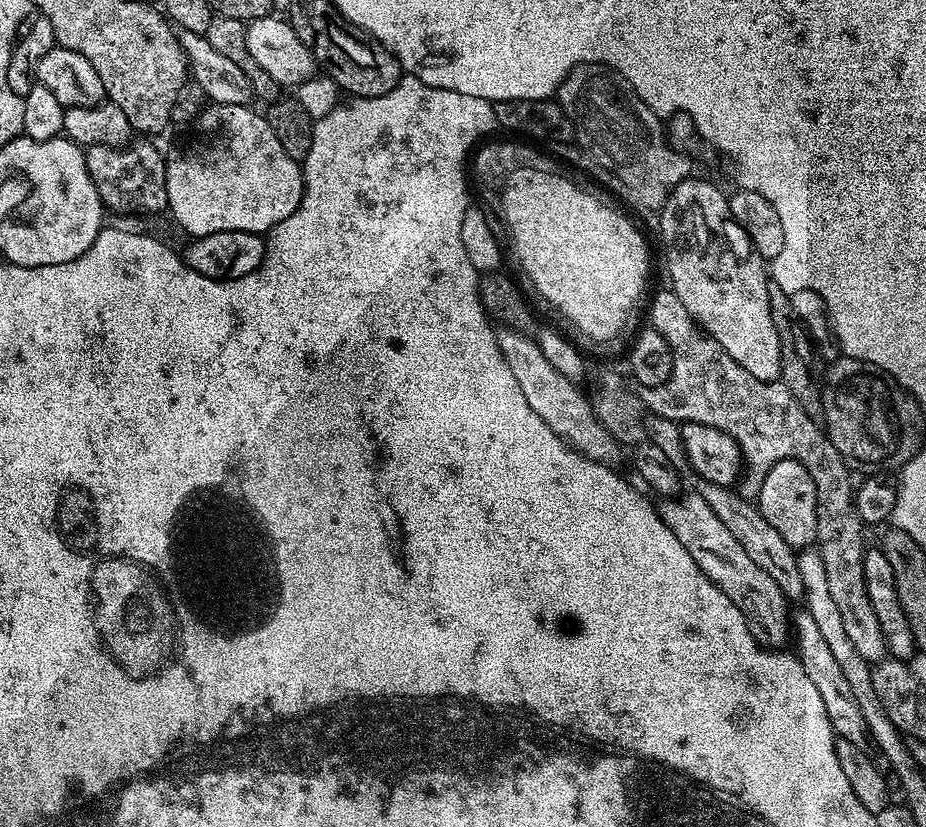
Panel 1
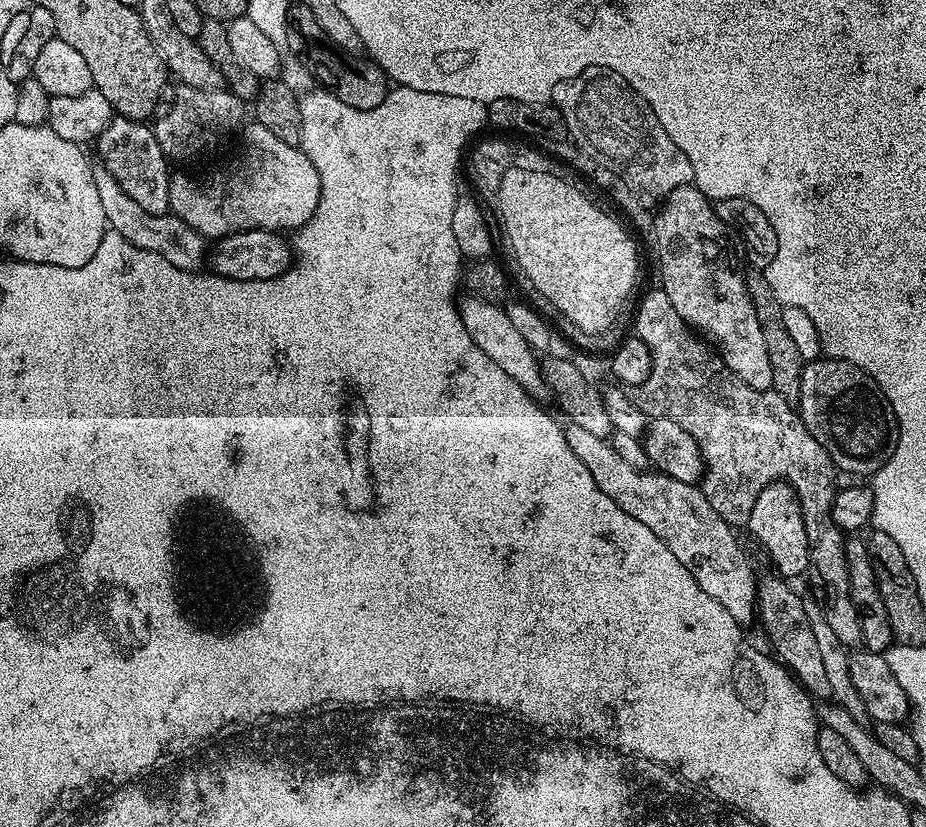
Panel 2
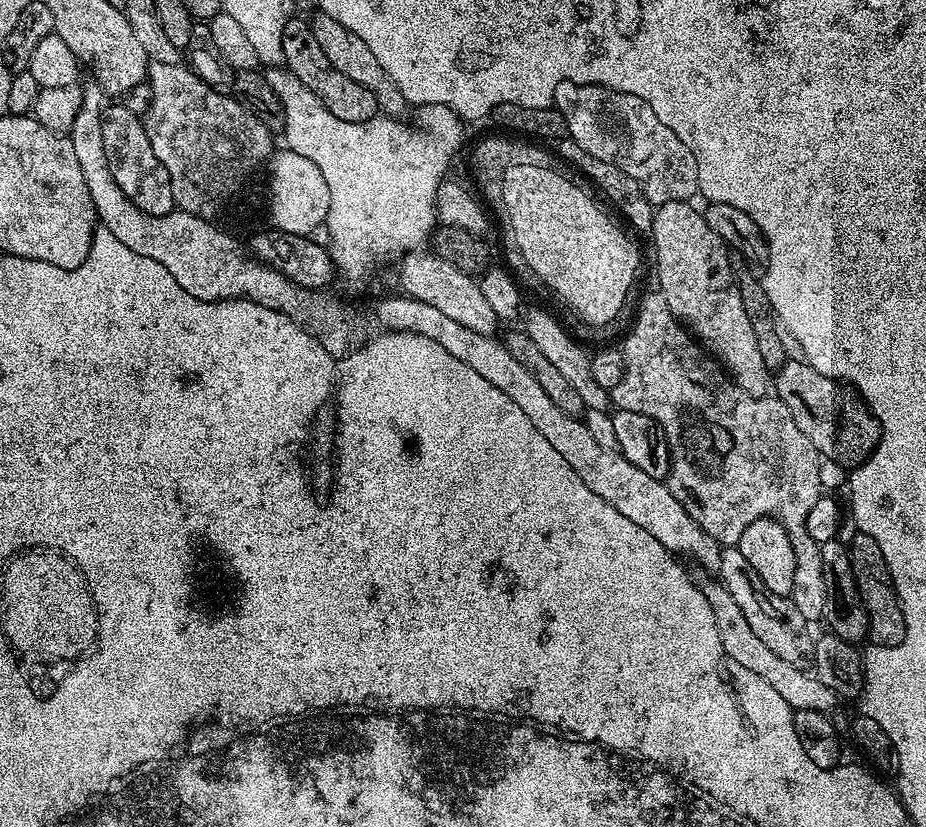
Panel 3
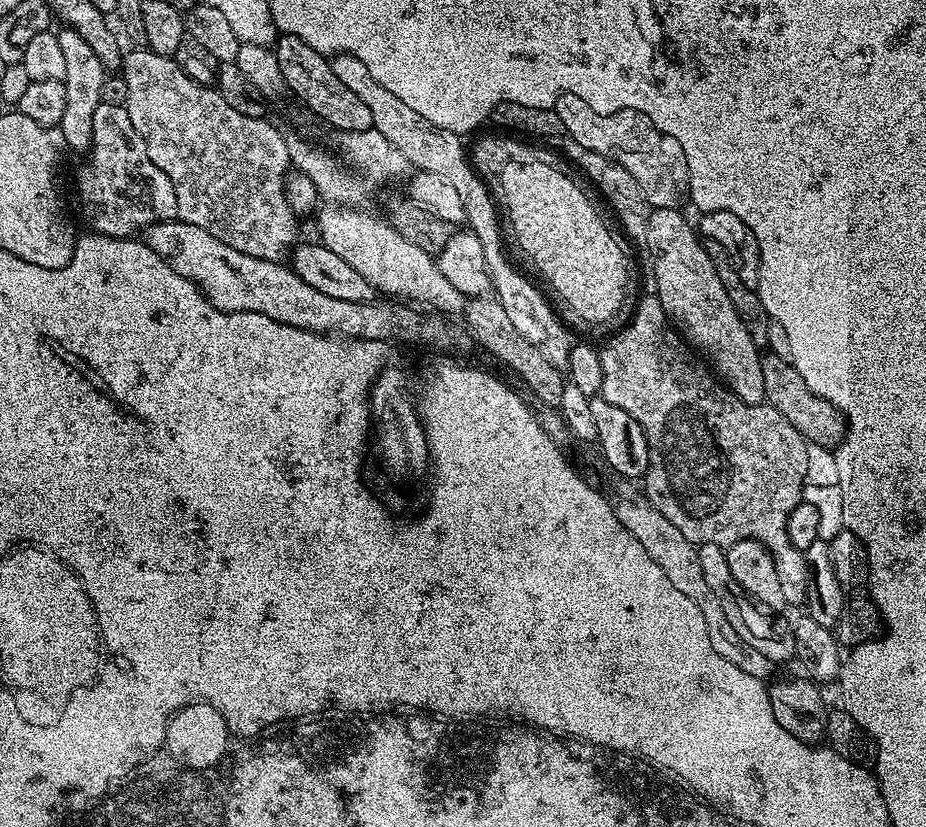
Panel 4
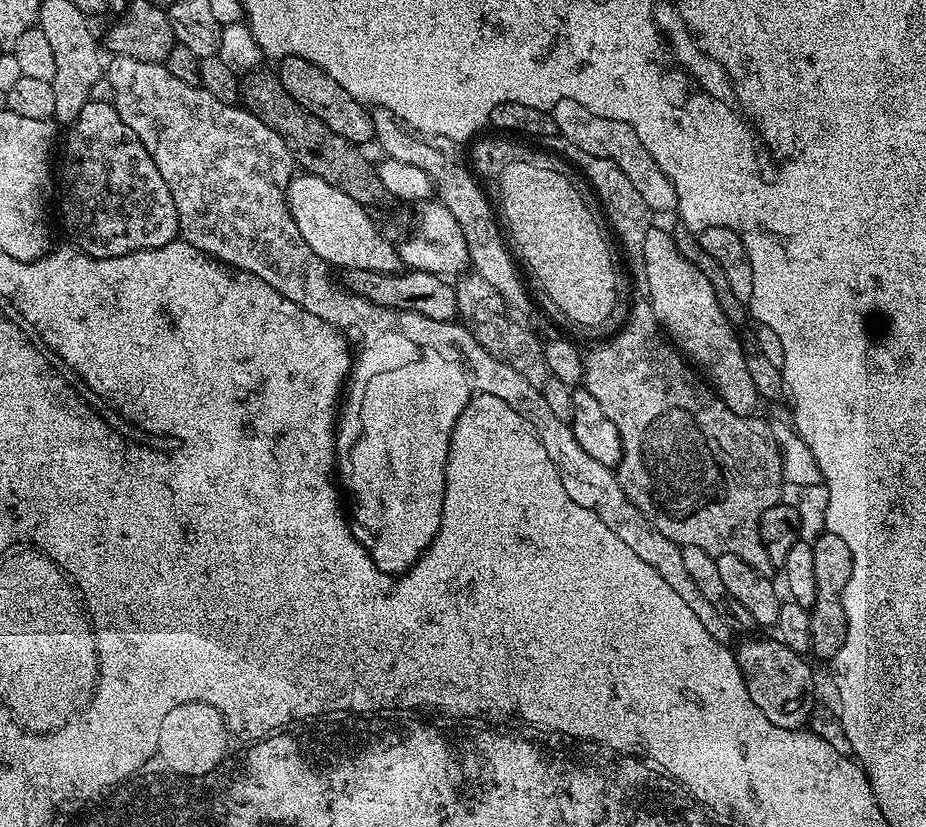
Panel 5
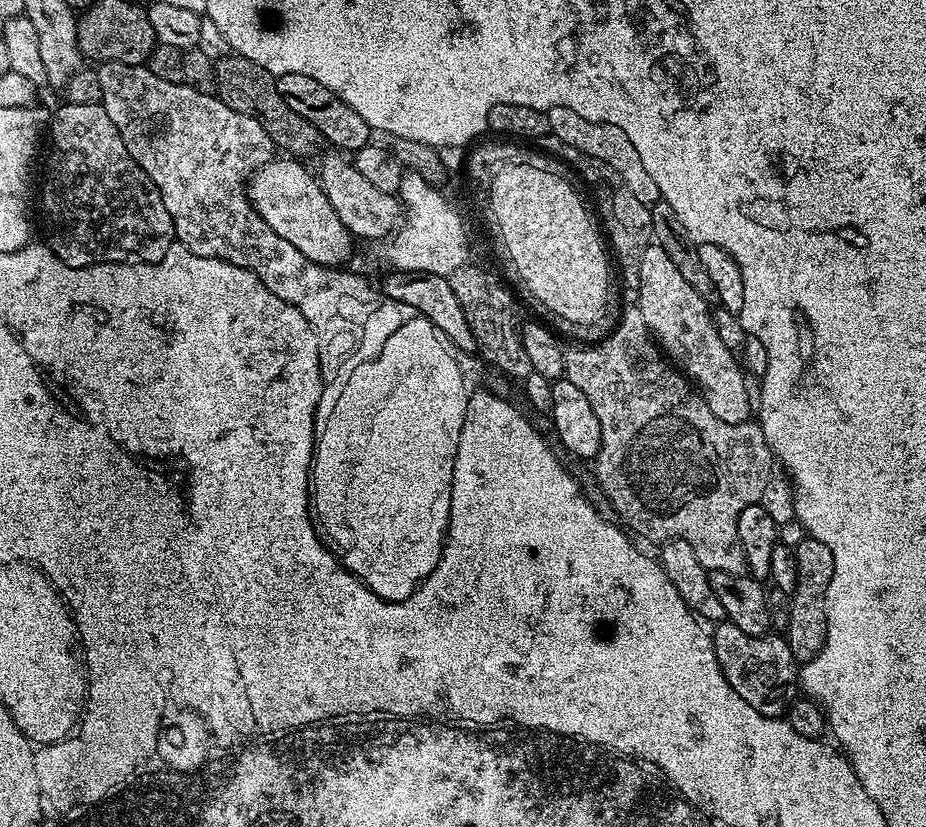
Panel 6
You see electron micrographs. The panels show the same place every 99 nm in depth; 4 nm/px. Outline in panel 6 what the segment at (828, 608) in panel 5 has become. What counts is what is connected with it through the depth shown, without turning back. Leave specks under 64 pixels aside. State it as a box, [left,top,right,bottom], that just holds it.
[786,538,834,662]

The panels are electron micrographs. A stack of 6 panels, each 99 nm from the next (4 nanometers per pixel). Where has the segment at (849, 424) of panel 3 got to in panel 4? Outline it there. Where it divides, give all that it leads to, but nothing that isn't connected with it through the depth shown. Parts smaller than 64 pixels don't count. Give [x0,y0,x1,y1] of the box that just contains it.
[760,354,846,446]

